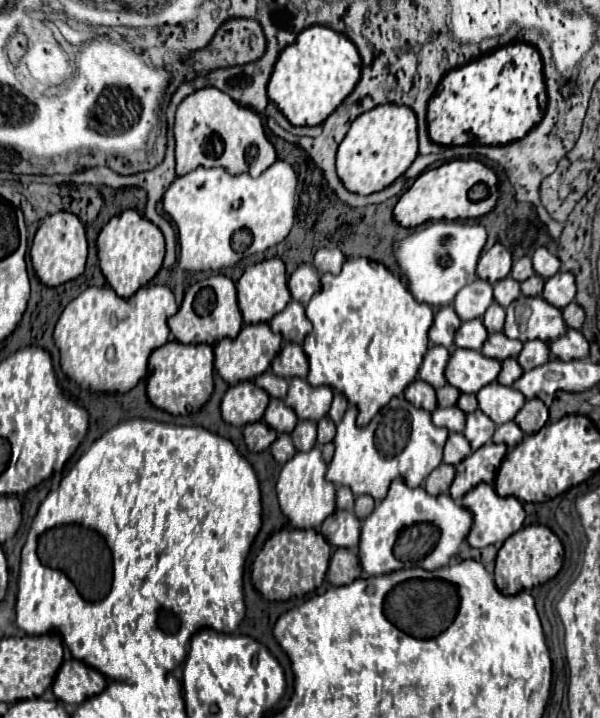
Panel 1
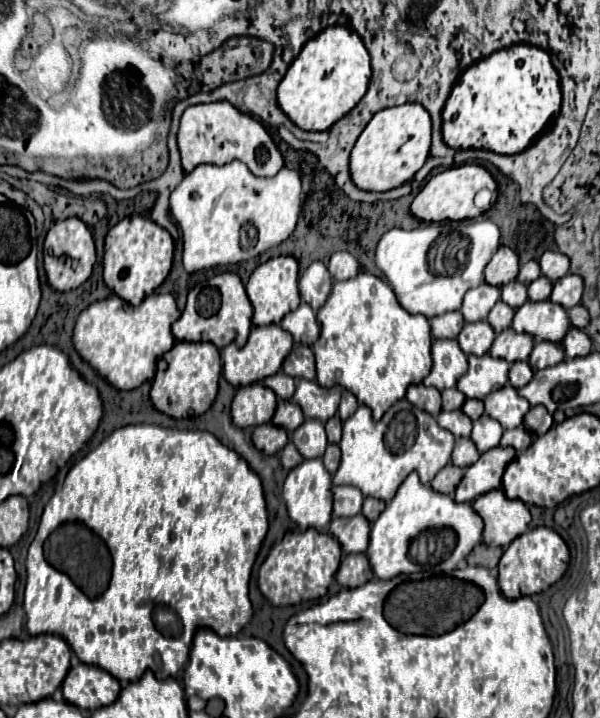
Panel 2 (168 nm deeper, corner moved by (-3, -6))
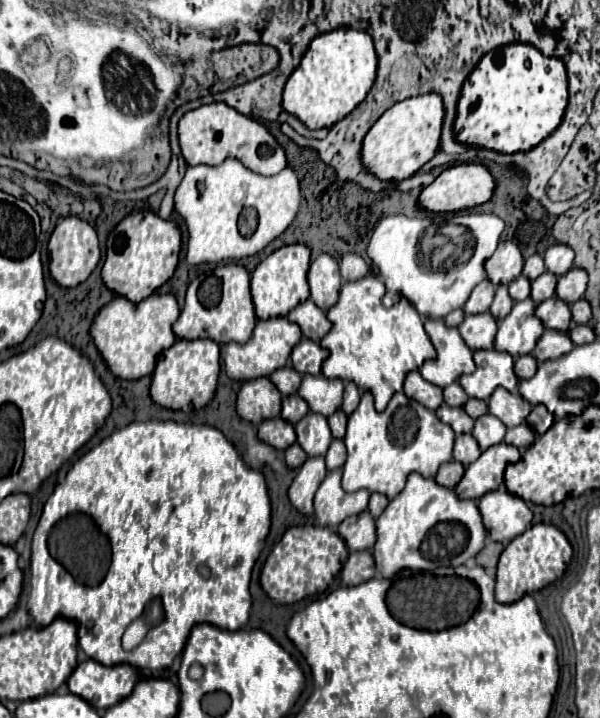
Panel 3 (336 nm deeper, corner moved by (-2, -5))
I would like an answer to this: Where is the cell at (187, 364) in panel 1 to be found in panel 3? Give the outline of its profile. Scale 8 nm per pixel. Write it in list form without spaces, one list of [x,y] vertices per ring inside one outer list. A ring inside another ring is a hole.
[[[177,340],[157,358],[157,368],[151,382],[151,398],[153,402],[169,410],[199,410],[213,398],[219,370],[219,346],[213,340]]]

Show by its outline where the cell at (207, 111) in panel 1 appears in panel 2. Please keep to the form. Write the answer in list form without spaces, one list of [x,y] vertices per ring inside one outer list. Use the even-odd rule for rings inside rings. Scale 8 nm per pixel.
[[[228,101],[188,107],[180,119],[178,147],[182,153],[182,167],[186,173],[190,173],[196,165],[202,163],[226,165],[234,159],[246,163],[248,169],[260,177],[274,177],[284,167],[284,159],[268,131],[262,127],[262,123],[246,113],[240,113]]]

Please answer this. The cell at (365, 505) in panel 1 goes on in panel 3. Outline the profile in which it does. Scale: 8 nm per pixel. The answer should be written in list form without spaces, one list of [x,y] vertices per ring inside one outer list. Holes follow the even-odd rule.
[[[371,494],[367,510],[371,512],[371,516],[373,516],[373,518],[379,518],[379,514],[385,510],[385,506],[387,506],[387,504],[389,504],[389,500],[387,500],[385,496],[381,496],[381,494]]]

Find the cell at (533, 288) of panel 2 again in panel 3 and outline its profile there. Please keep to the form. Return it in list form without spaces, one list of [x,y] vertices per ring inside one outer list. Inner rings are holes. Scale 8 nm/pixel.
[[[551,272],[541,274],[537,280],[531,282],[531,298],[535,304],[551,298],[555,294],[555,286],[557,286],[557,278]]]

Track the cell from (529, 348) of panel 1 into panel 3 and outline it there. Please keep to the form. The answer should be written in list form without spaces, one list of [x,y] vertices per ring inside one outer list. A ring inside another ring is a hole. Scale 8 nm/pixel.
[[[545,330],[543,336],[539,338],[535,350],[531,352],[533,358],[541,364],[545,360],[553,360],[563,356],[565,352],[569,352],[573,348],[573,342],[569,340],[567,332],[553,332],[553,330]]]

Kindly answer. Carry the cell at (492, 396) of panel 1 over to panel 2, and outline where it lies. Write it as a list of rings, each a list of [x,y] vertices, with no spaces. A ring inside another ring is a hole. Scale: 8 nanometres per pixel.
[[[504,385],[502,389],[490,393],[484,399],[484,407],[486,413],[492,419],[496,419],[504,429],[514,429],[522,425],[530,403],[524,397],[520,397],[512,385]]]

